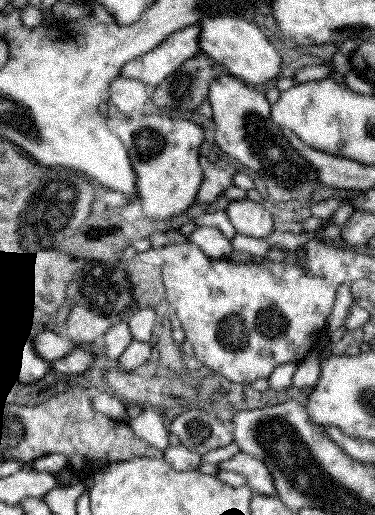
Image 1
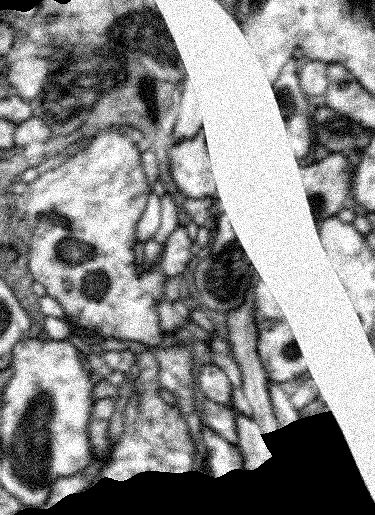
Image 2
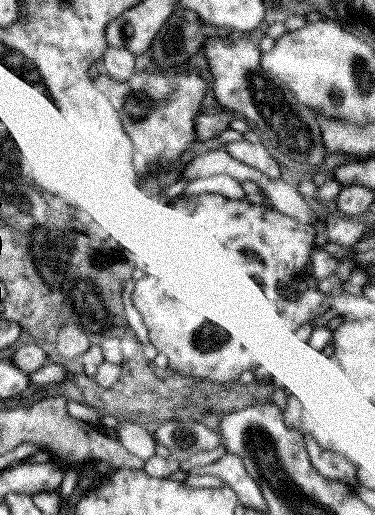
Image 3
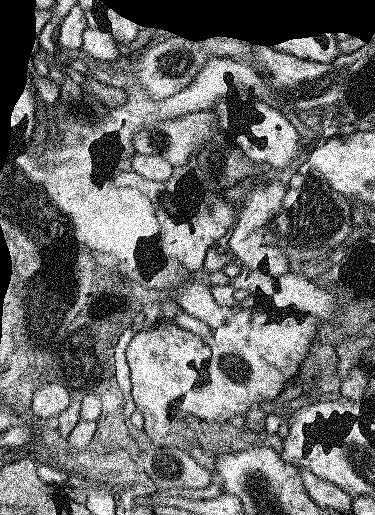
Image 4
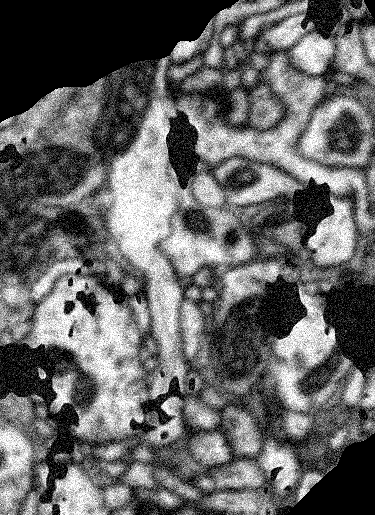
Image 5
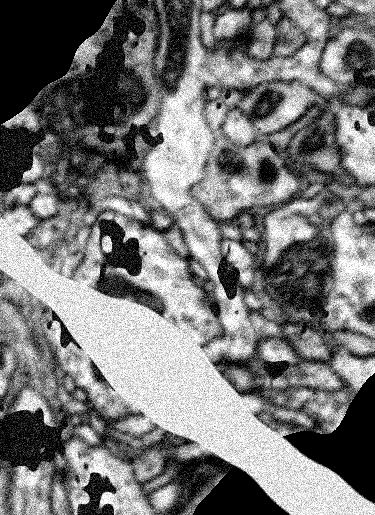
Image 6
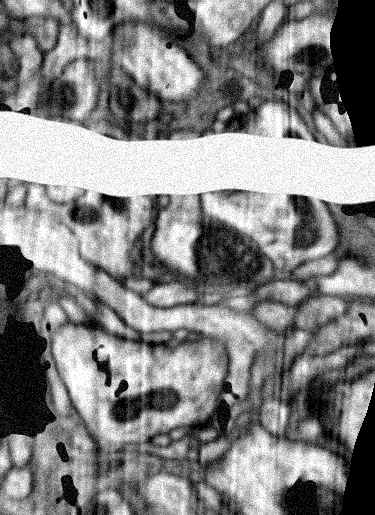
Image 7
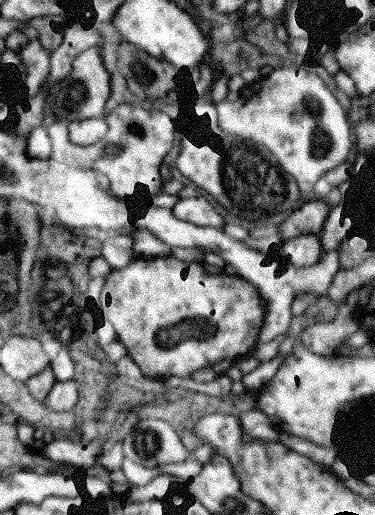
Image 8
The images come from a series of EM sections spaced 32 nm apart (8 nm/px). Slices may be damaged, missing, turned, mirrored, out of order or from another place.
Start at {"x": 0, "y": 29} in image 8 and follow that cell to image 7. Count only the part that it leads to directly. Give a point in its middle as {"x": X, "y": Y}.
{"x": 1, "y": 20}

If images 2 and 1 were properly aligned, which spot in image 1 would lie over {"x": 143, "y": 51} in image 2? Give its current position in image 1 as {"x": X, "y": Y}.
{"x": 56, "y": 233}

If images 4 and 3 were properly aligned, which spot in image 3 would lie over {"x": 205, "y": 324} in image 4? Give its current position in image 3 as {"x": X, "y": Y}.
{"x": 227, "y": 179}

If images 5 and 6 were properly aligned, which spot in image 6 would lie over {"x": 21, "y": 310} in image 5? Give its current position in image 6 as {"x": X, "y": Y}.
{"x": 71, "y": 242}

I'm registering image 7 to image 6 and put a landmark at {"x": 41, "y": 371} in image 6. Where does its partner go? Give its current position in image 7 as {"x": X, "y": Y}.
{"x": 135, "y": 466}

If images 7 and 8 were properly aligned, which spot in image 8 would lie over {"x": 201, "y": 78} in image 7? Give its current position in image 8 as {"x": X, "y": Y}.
{"x": 209, "y": 47}

